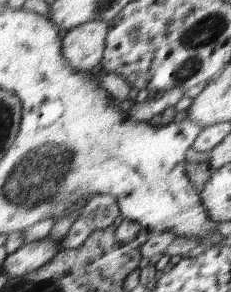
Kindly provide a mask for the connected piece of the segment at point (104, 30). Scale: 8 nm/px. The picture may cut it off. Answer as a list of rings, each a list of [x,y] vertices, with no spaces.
[[[96,20],[68,31],[63,54],[78,71],[101,69],[110,37],[110,21]]]

